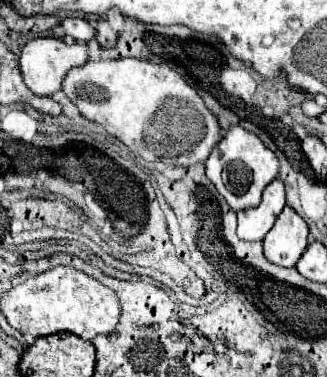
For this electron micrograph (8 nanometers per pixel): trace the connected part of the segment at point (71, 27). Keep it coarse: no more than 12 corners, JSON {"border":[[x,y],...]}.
{"border":[[63,18],[67,38],[85,44],[95,28],[83,18]]}

